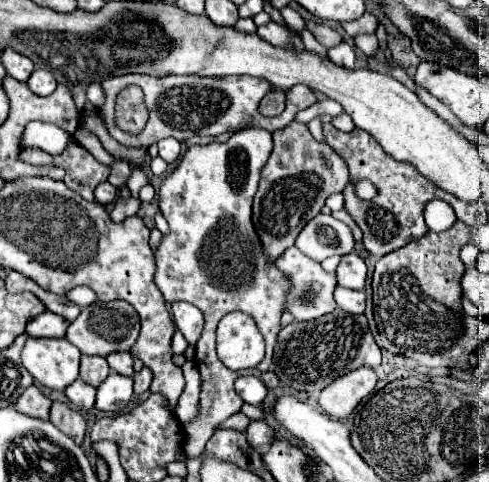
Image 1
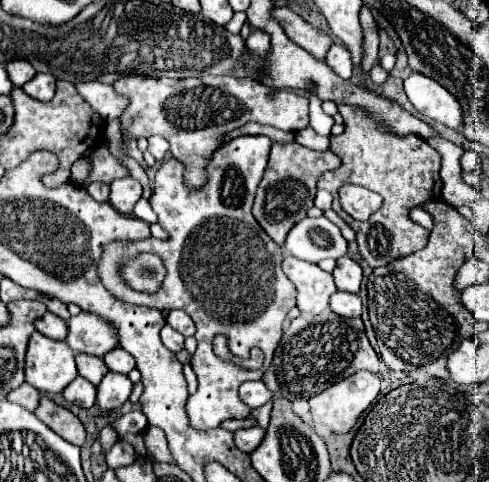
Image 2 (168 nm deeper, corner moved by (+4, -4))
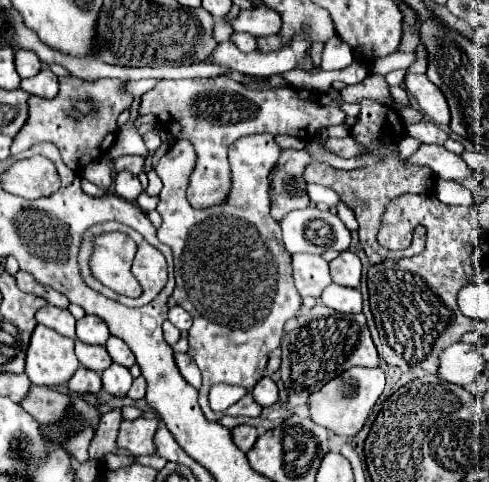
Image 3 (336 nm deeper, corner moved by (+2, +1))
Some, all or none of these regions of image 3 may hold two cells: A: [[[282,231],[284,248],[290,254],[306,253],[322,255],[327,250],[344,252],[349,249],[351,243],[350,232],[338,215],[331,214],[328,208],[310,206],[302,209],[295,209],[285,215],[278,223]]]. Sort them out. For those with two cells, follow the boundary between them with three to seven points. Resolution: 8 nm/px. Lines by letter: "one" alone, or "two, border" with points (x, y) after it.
A: one

